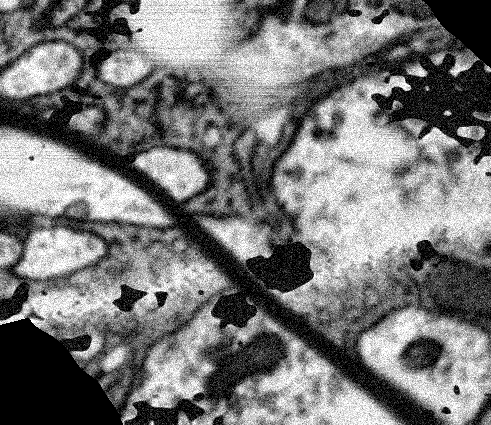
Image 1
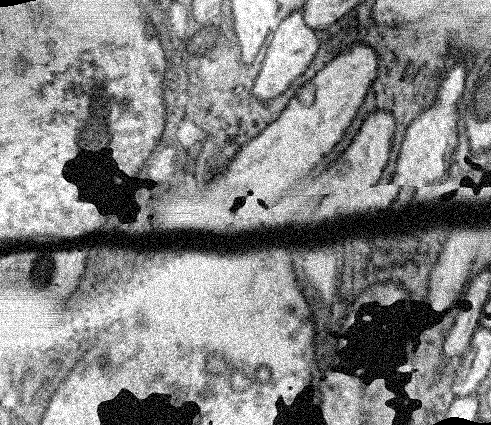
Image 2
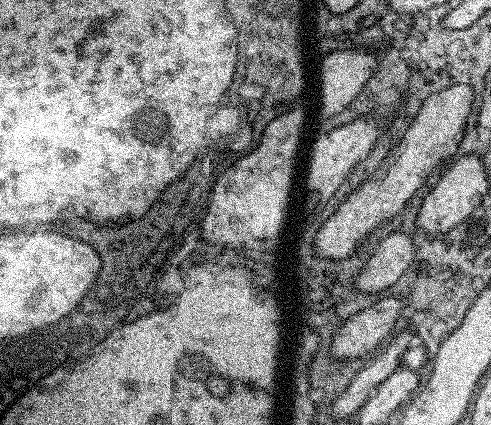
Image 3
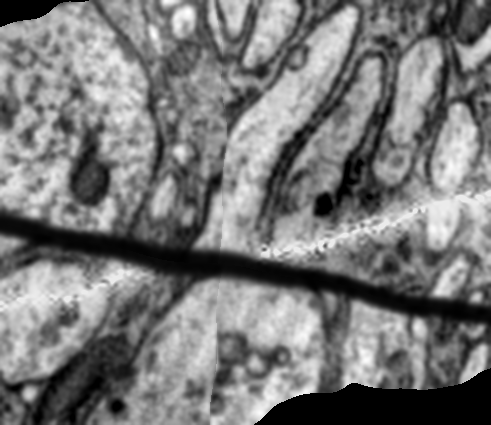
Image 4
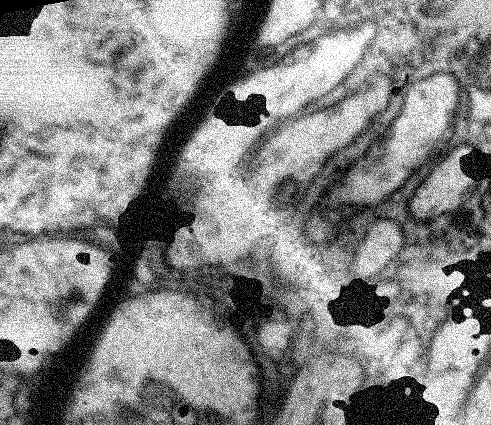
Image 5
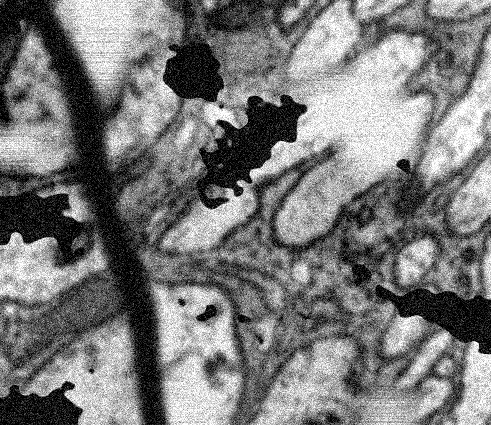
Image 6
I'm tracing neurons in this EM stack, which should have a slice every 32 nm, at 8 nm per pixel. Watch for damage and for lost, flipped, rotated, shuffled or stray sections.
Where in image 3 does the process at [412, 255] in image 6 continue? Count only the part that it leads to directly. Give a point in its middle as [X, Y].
[392, 260]

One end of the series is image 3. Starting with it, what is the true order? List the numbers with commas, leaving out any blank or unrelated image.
3, 5, 4, 2, 1, 6

